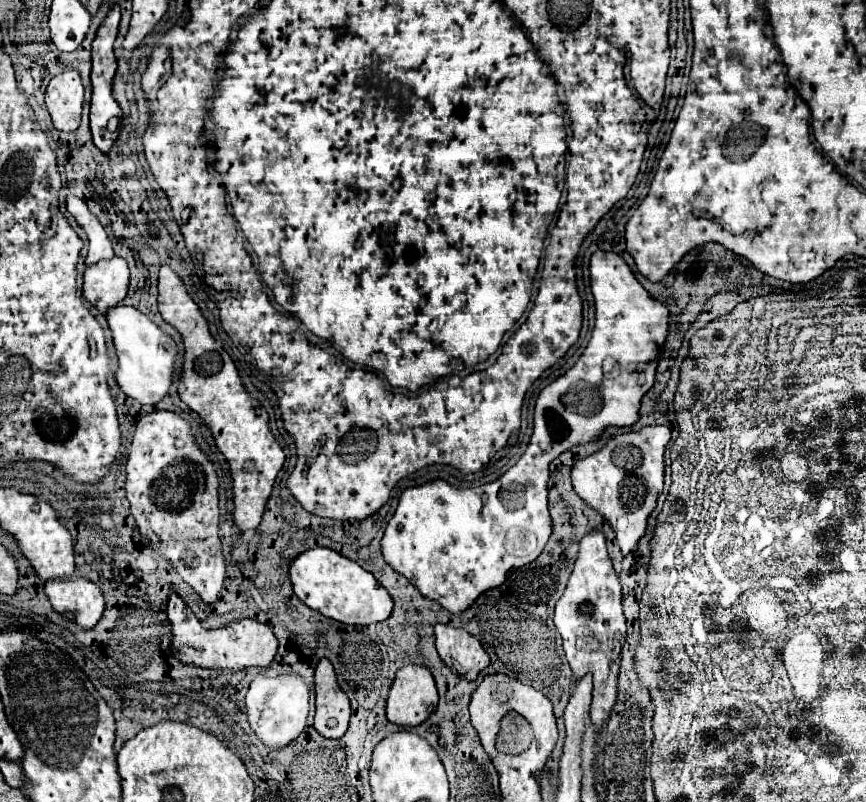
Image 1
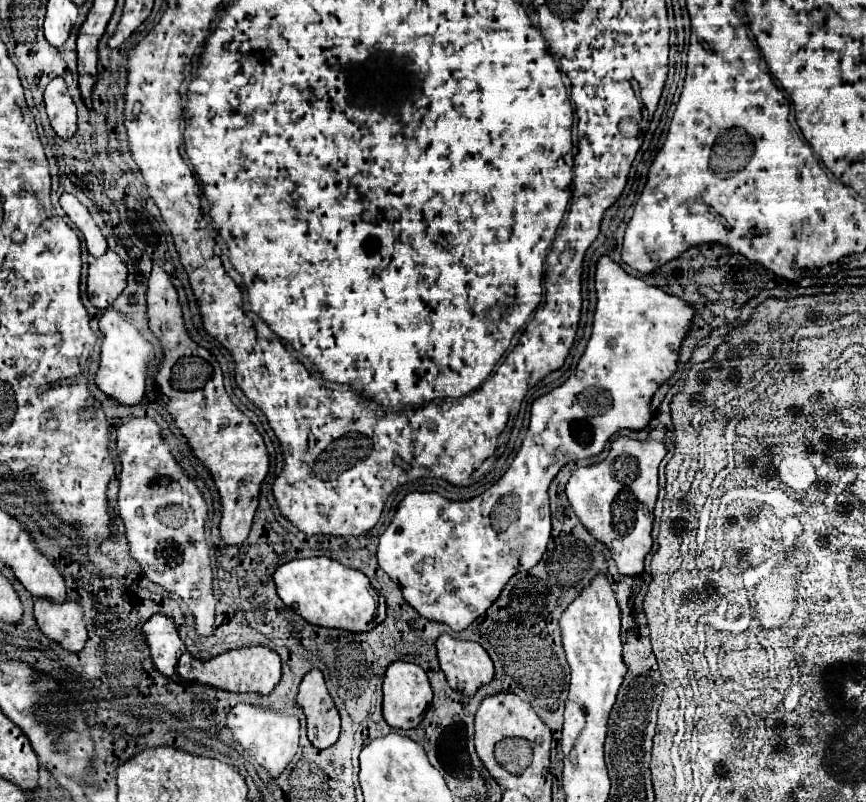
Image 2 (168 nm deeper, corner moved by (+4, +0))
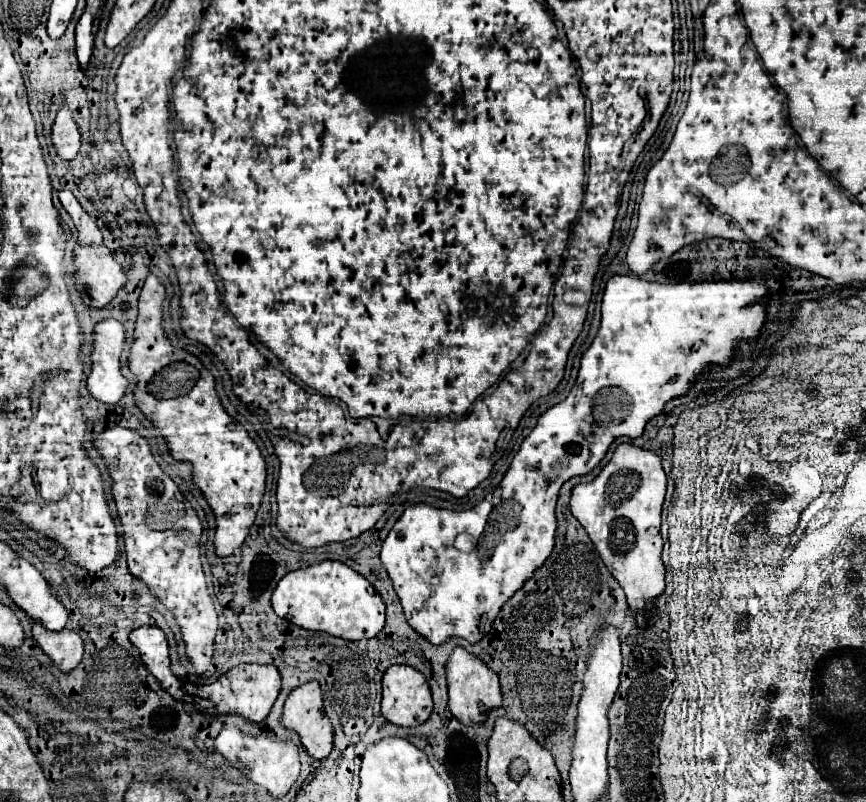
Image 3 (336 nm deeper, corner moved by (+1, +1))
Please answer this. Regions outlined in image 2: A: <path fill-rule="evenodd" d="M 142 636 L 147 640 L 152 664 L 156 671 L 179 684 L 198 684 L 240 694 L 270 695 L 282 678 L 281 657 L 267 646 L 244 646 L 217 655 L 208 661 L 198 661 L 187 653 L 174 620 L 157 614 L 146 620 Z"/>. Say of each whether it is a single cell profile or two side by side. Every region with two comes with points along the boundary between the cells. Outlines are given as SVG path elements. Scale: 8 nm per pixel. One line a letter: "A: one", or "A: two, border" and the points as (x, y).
A: one

